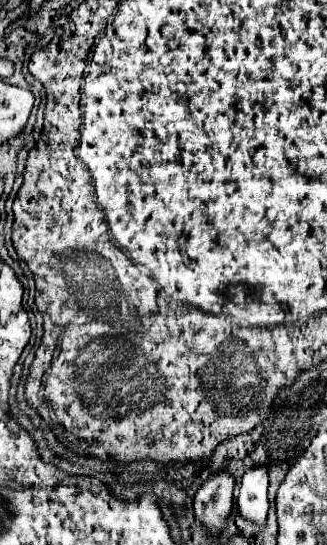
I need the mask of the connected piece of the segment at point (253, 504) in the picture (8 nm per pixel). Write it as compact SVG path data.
M259 464L247 470L241 478L241 488L237 498L239 512L255 524L265 524L265 518L267 518L267 510L269 510L267 486L269 486L267 464Z

